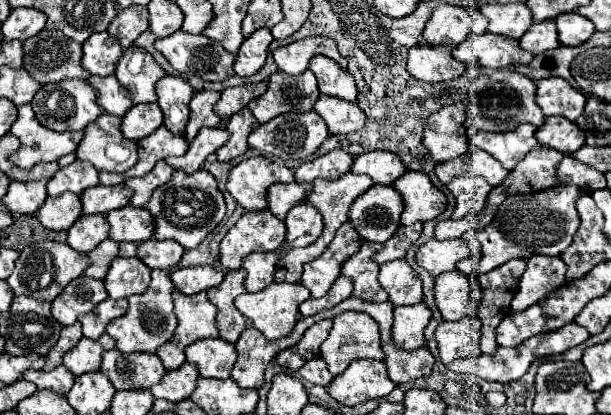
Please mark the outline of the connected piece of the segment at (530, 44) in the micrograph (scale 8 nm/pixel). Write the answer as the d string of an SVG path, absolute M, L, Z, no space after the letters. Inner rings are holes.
M543 21L543 23L533 23L527 33L519 39L521 49L537 55L549 49L559 47L559 39L557 39L557 29L553 21Z

